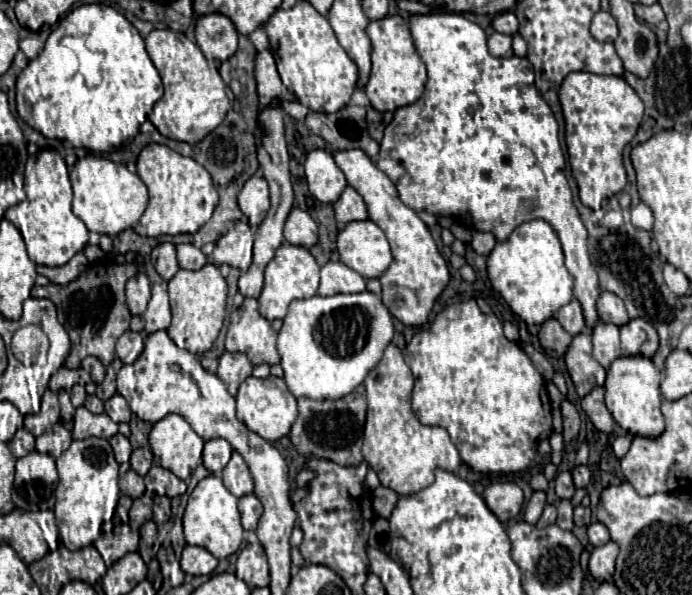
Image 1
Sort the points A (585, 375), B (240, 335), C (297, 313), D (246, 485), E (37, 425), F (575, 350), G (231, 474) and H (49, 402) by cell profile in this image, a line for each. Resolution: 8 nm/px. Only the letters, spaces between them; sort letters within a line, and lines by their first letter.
A F
B
C
D G
E H

